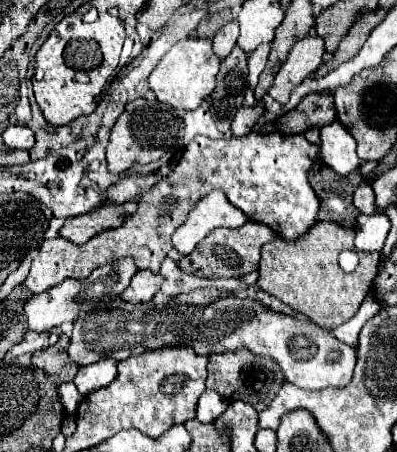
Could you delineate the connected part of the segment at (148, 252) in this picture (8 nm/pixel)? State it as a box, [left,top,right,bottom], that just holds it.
[24,132,318,294]

